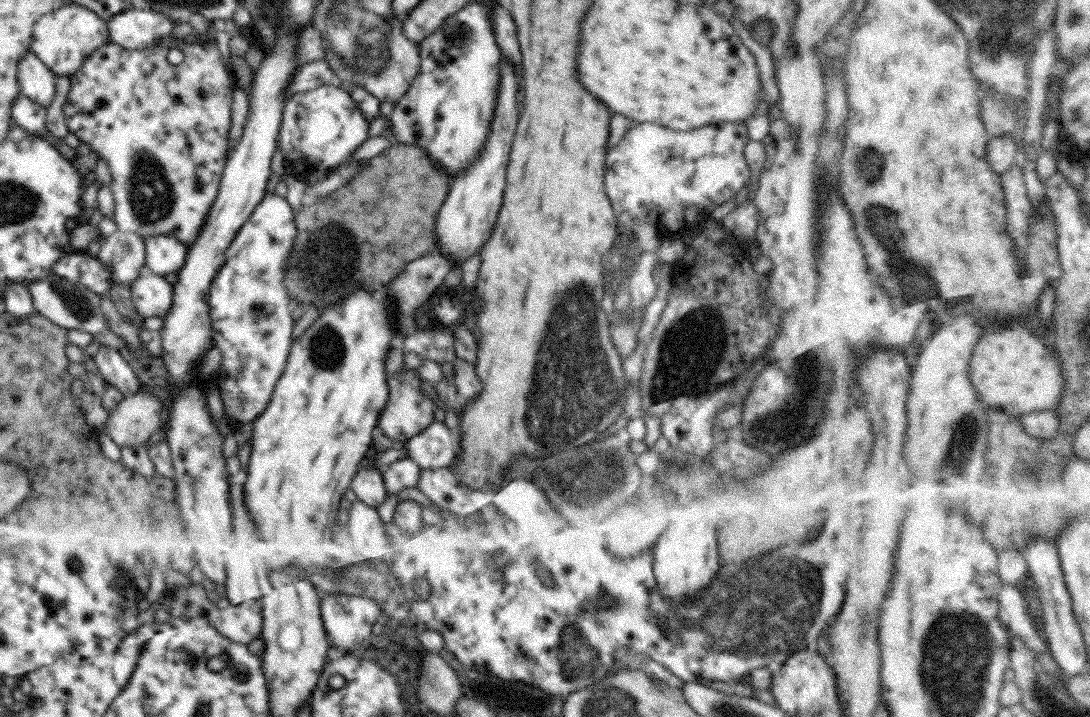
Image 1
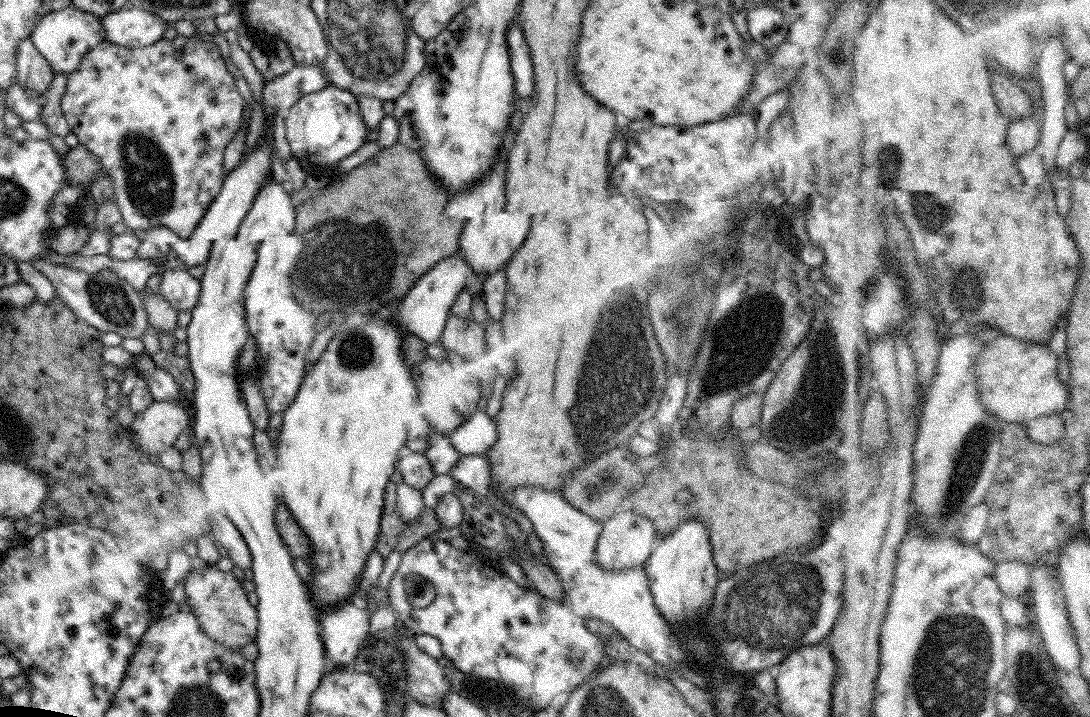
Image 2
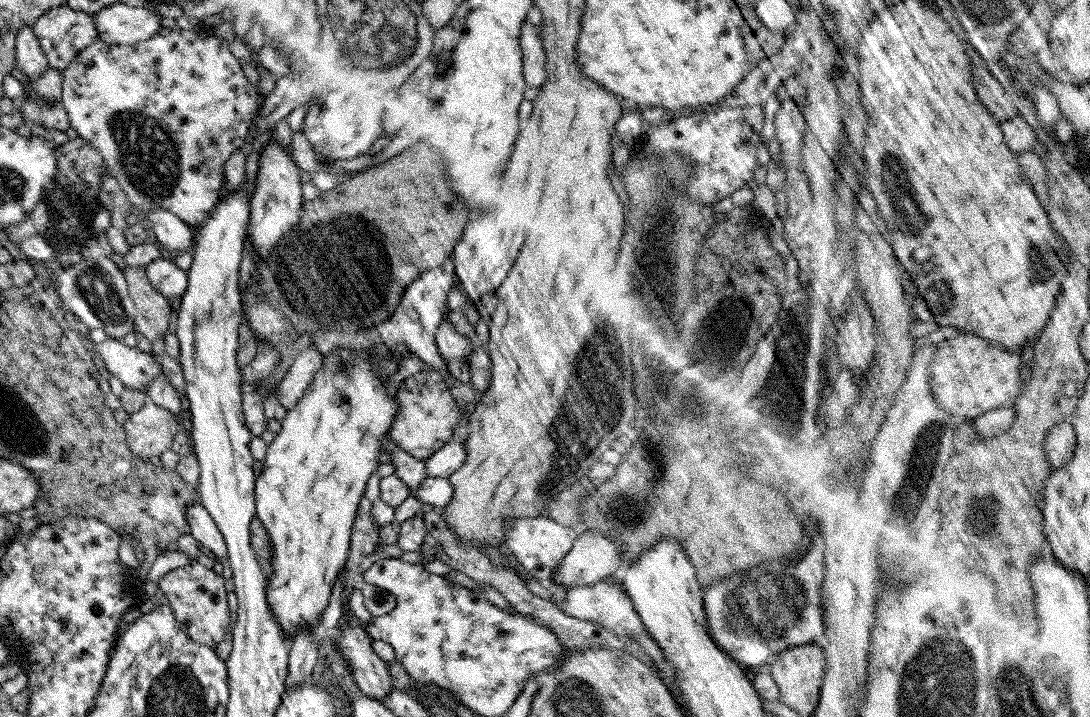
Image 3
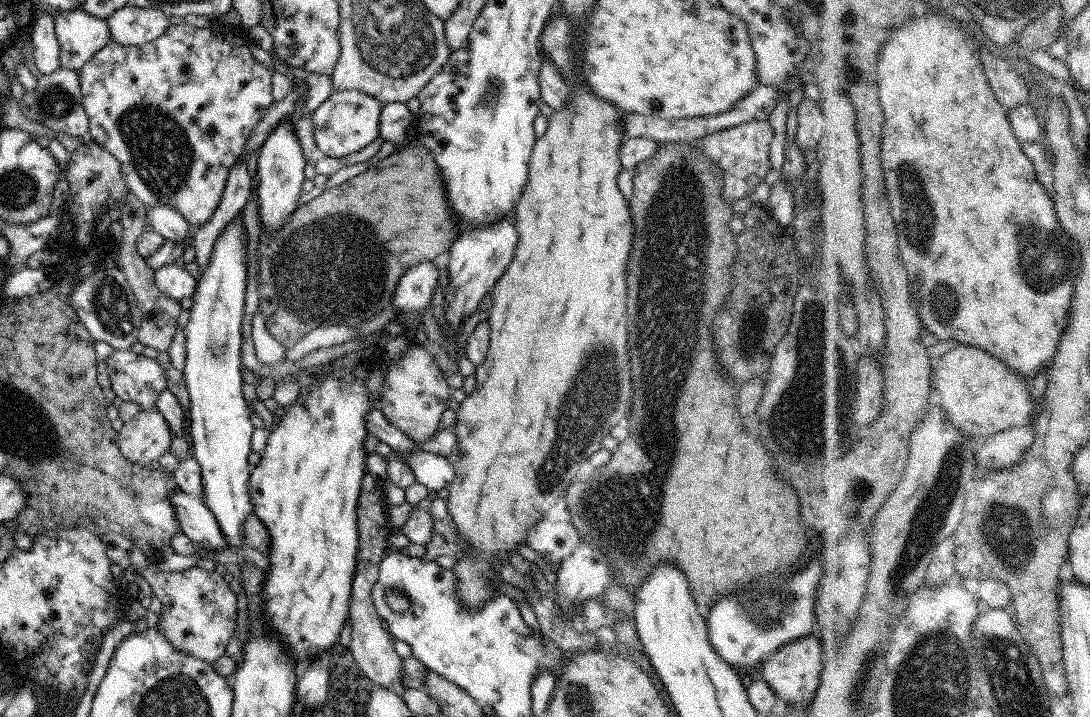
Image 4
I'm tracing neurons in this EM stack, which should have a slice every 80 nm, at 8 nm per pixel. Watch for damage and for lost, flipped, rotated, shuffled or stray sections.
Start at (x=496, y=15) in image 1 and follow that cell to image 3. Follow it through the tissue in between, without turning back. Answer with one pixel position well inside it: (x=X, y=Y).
(x=535, y=57)

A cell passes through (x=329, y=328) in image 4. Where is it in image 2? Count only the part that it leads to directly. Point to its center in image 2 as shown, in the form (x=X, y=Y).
(x=426, y=311)

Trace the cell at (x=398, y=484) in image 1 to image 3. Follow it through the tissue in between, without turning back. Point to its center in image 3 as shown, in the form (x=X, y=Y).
(x=412, y=471)

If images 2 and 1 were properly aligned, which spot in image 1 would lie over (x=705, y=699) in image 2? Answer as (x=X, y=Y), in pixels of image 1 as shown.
(x=708, y=697)

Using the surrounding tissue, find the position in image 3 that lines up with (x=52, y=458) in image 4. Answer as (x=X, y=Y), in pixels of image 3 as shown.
(x=57, y=454)

